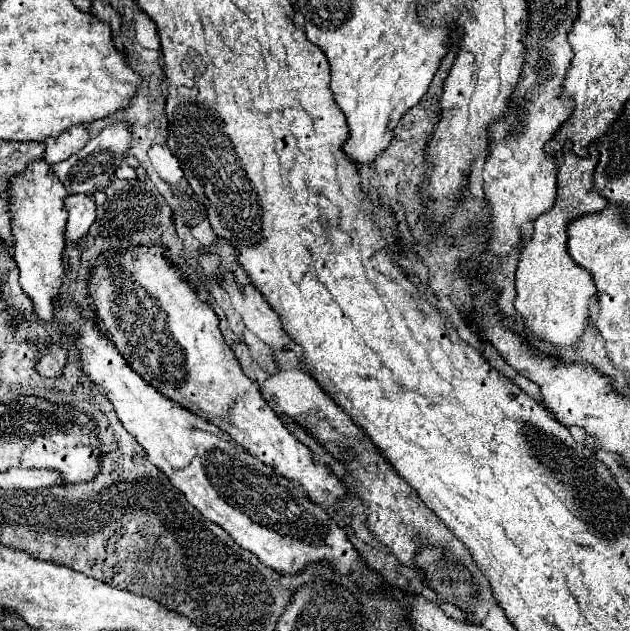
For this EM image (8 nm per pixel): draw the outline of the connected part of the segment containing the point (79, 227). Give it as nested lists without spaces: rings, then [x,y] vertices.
[[[70,194],[64,206],[70,214],[66,224],[66,238],[70,244],[76,244],[88,234],[88,228],[96,220],[96,204],[88,194]]]

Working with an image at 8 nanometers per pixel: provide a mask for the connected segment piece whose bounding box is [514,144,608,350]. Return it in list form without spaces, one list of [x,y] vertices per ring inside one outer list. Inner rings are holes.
[[[596,144],[590,146],[586,158],[576,156],[572,150],[562,152],[562,164],[558,168],[558,194],[550,214],[542,214],[534,222],[534,234],[528,246],[520,254],[516,270],[516,312],[524,318],[524,324],[540,340],[566,350],[578,350],[582,346],[582,334],[590,324],[592,304],[598,302],[598,290],[588,270],[574,264],[568,254],[568,224],[580,216],[602,212],[608,202],[592,188],[592,174],[598,162]]]

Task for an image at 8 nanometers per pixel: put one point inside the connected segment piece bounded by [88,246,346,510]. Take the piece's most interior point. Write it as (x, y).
(154, 318)

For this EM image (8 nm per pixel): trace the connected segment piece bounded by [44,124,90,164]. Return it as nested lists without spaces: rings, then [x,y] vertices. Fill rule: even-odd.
[[[70,126],[68,130],[64,130],[60,134],[60,138],[48,138],[46,140],[46,152],[44,158],[48,164],[58,164],[66,158],[70,158],[72,154],[76,154],[78,150],[82,150],[86,146],[86,142],[90,140],[86,126]]]

